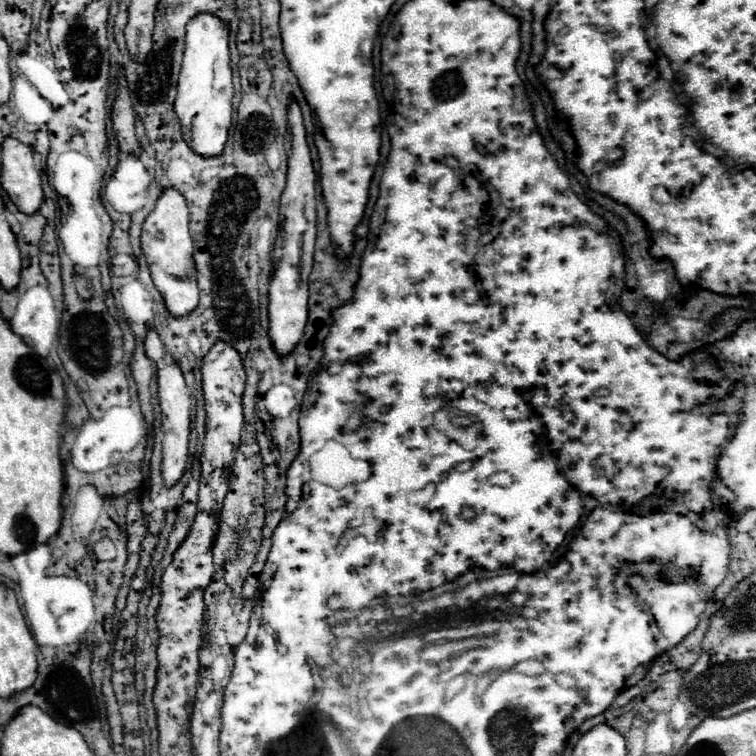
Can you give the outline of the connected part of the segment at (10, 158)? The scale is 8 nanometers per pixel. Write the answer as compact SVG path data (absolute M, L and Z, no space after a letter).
M5 138L1 144L1 186L23 214L35 214L43 204L41 174L35 166L31 146L17 138Z

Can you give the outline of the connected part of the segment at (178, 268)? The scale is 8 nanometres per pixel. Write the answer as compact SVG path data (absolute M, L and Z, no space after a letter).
M163 190L161 198L157 200L155 210L147 216L141 234L141 248L149 262L149 270L157 290L161 292L167 310L175 318L189 316L199 304L199 290L197 290L197 270L193 260L193 240L189 234L189 210L185 198L175 190Z

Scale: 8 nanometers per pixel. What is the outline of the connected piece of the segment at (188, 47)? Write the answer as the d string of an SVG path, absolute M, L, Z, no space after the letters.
M201 12L185 26L185 54L175 98L175 112L181 120L185 142L201 156L217 156L223 152L233 102L233 70L229 52L229 24L215 14Z

